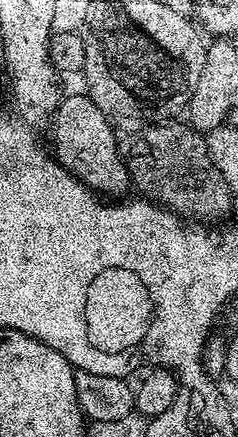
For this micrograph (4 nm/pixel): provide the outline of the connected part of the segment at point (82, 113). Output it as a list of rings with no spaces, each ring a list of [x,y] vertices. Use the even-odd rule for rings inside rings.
[[[84,92],[62,96],[57,102],[57,111],[51,118],[53,149],[58,163],[72,177],[78,177],[89,189],[109,199],[117,199],[131,189],[131,178],[125,160],[119,155],[118,134],[113,134],[110,118]]]

